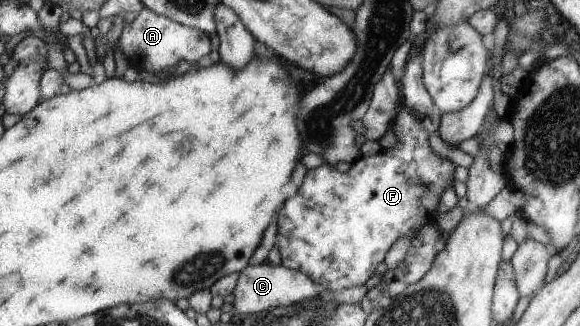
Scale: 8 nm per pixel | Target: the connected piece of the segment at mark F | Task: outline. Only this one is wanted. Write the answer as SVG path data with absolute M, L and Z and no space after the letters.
M411 110L399 111L393 121L392 131L397 137L394 147L383 149L380 154L363 155L346 173L341 173L336 166L328 163L307 170L305 181L295 196L279 210L275 245L281 249L284 265L303 271L323 289L338 291L366 285L400 237L410 233L412 227L416 233L422 226L434 221L442 193L448 186L453 186L456 164L440 157L430 147L431 133L424 131L422 118Z

